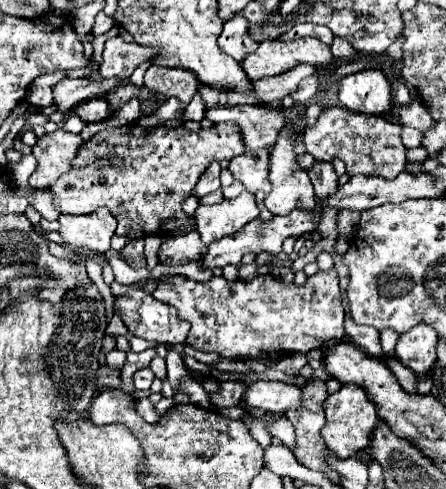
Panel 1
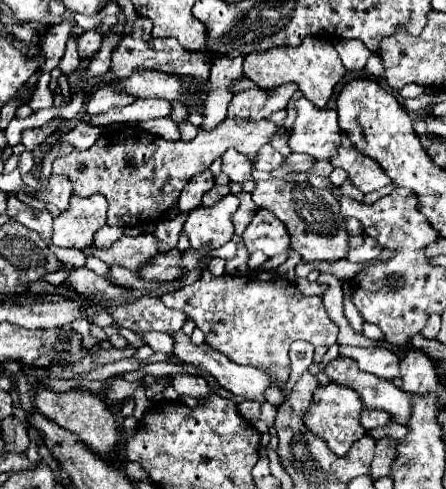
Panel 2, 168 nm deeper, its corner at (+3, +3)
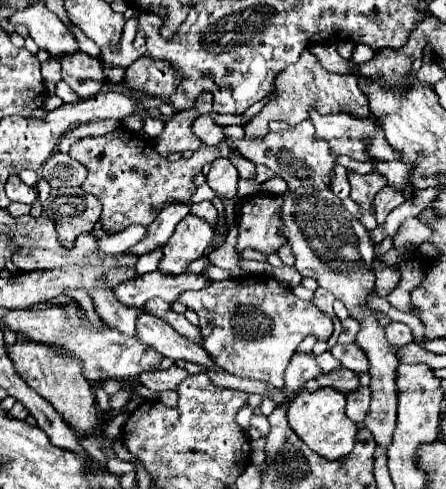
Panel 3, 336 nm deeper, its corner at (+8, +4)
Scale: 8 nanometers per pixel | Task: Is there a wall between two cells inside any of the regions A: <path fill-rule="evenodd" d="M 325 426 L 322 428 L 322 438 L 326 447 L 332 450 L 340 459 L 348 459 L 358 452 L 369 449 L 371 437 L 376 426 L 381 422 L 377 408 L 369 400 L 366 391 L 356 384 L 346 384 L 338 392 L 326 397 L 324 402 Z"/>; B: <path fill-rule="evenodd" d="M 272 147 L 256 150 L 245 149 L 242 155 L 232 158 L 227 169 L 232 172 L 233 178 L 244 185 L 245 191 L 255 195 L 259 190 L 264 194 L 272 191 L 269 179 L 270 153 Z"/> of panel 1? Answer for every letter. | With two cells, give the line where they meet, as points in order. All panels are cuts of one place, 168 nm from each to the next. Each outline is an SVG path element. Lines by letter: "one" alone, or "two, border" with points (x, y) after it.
A: one
B: one

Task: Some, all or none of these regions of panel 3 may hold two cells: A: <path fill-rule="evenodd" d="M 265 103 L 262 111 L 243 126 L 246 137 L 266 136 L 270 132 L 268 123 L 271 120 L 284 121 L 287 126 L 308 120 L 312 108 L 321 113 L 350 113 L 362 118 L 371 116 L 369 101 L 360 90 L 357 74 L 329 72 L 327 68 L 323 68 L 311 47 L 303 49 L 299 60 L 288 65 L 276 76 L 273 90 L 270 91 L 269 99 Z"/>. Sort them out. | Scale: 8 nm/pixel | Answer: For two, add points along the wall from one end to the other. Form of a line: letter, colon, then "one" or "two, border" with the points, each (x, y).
A: one

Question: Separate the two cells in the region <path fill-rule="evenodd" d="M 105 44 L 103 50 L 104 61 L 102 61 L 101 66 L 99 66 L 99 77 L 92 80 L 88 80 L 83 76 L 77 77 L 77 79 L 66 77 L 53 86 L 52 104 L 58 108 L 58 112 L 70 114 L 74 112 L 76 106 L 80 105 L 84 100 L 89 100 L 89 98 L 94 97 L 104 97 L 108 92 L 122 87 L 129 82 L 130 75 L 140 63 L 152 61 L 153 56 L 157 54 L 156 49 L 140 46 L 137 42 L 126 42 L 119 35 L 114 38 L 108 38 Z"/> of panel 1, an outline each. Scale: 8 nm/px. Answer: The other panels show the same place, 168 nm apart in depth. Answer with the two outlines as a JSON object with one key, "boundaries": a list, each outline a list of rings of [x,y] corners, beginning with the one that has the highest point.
{"boundaries":[[[[119,35],[106,40],[103,50],[103,60],[99,66],[99,79],[115,79],[129,82],[134,69],[144,63],[152,61],[157,54],[152,47],[140,46],[137,42],[126,42]]],[[[83,76],[77,77],[77,79],[66,77],[53,86],[52,104],[58,108],[58,112],[70,114],[84,100],[104,97],[108,92],[112,92],[125,84],[127,84],[127,81],[101,80],[99,77],[92,80],[88,80]]]]}

